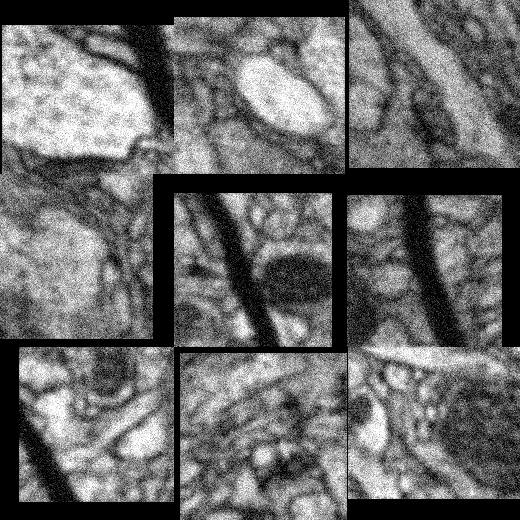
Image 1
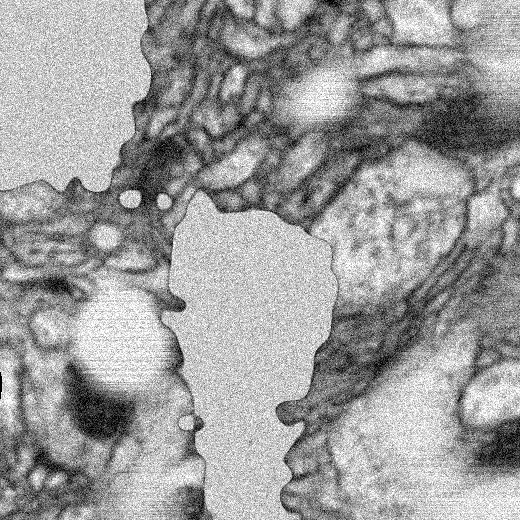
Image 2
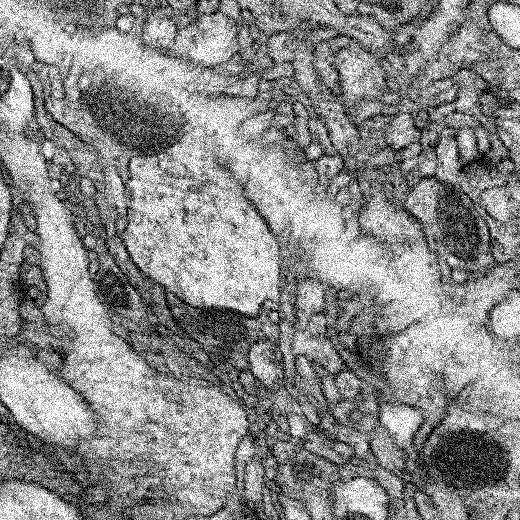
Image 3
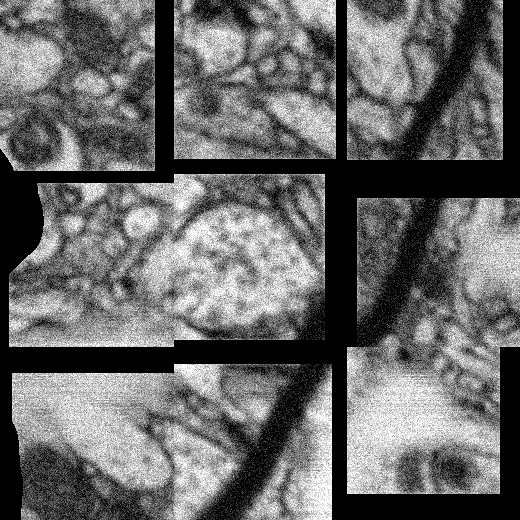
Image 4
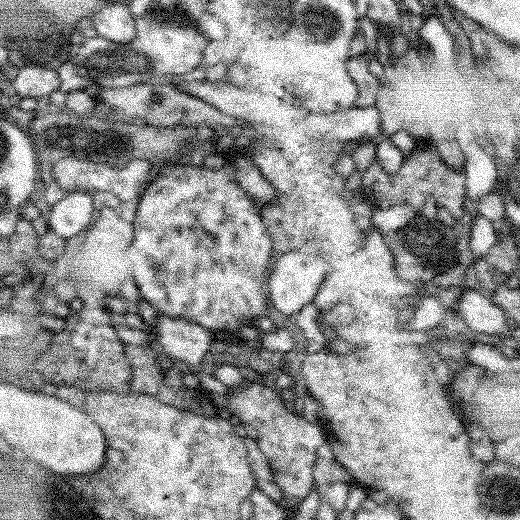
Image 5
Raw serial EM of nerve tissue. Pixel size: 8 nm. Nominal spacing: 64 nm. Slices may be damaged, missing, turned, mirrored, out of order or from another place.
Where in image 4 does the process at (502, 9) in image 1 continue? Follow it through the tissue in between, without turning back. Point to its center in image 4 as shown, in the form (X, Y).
(153, 273)

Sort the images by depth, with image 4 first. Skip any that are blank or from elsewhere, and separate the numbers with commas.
4, 5, 2, 3, 1

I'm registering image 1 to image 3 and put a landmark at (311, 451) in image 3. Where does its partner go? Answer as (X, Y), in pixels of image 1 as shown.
(186, 294)

